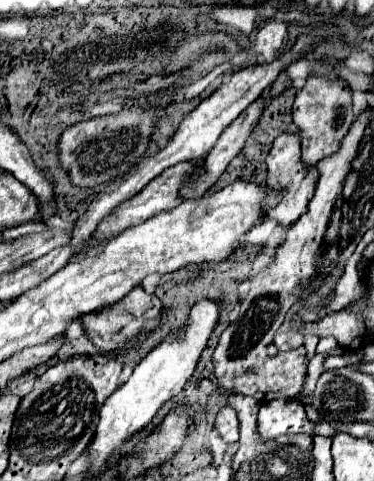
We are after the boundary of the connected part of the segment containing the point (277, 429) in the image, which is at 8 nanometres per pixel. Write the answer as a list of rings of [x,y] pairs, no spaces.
[[[274,400],[260,406],[258,434],[262,438],[276,438],[296,432],[306,432],[312,438],[316,436],[314,424],[308,420],[304,404],[300,400]]]

